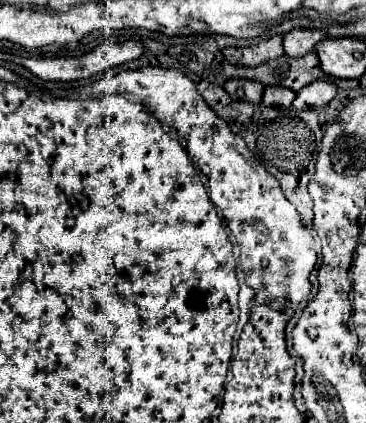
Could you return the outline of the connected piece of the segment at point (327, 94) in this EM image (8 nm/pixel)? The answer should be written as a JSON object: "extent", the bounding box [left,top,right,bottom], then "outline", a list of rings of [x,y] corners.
{"extent":[293,81,337,111],"outline":[[[313,81],[309,83],[309,87],[303,87],[295,101],[293,107],[303,111],[303,109],[313,109],[313,107],[323,107],[325,103],[329,103],[337,93],[337,87],[329,81]]]}

